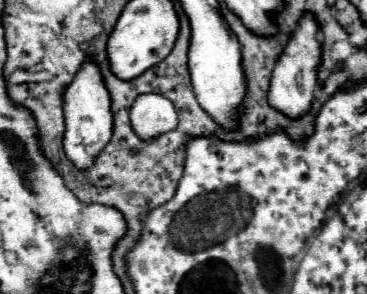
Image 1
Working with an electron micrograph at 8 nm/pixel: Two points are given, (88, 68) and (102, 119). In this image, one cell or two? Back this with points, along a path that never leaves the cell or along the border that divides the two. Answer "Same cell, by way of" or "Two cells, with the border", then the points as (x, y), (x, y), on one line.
Same cell, by way of (85, 94)

